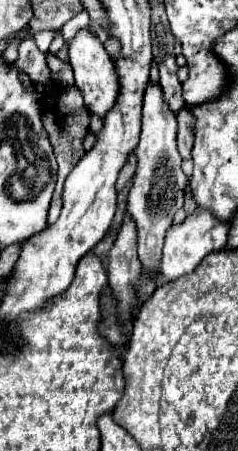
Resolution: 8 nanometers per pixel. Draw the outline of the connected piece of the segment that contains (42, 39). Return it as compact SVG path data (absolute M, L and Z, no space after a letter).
M41 31L33 34L33 38L37 47L42 52L47 52L49 50L49 46L54 39L55 33L57 31Z

